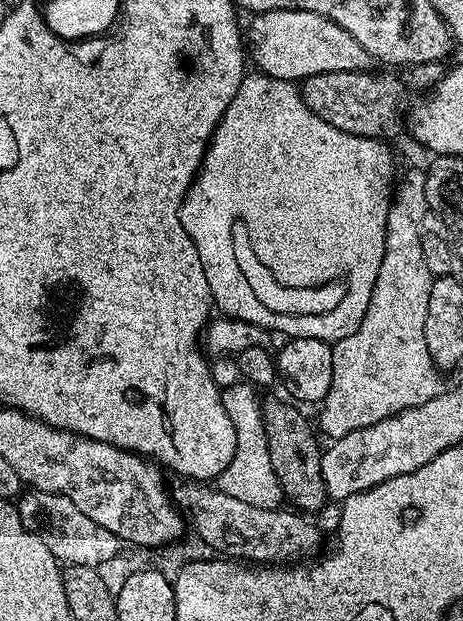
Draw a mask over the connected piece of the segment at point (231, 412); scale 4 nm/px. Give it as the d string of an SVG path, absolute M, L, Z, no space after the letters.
M237 382L231 387L221 388L222 404L228 417L232 417L232 429L236 429L236 453L225 473L218 476L216 486L219 491L228 493L228 497L237 497L256 509L272 509L283 502L284 496L276 473L272 473L272 461L268 457L260 395L251 384Z

